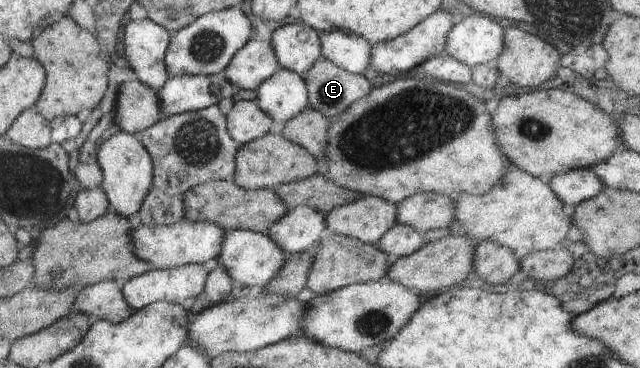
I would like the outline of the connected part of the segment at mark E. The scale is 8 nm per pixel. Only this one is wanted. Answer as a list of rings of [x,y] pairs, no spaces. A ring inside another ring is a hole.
[[[324,57],[300,76],[307,82],[310,107],[319,110],[330,120],[346,112],[356,101],[366,98],[374,89],[373,84],[363,74],[350,72]]]

